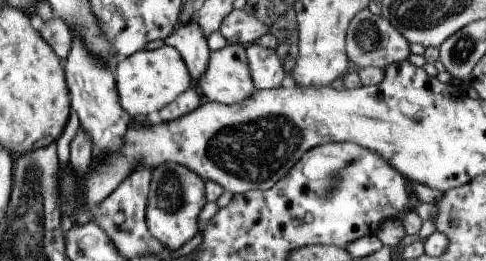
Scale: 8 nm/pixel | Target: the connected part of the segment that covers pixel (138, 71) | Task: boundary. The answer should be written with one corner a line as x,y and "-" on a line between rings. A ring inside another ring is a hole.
171,46
139,50
119,62
112,74
120,106
131,119
139,115
154,117
189,86
194,86
179,52

